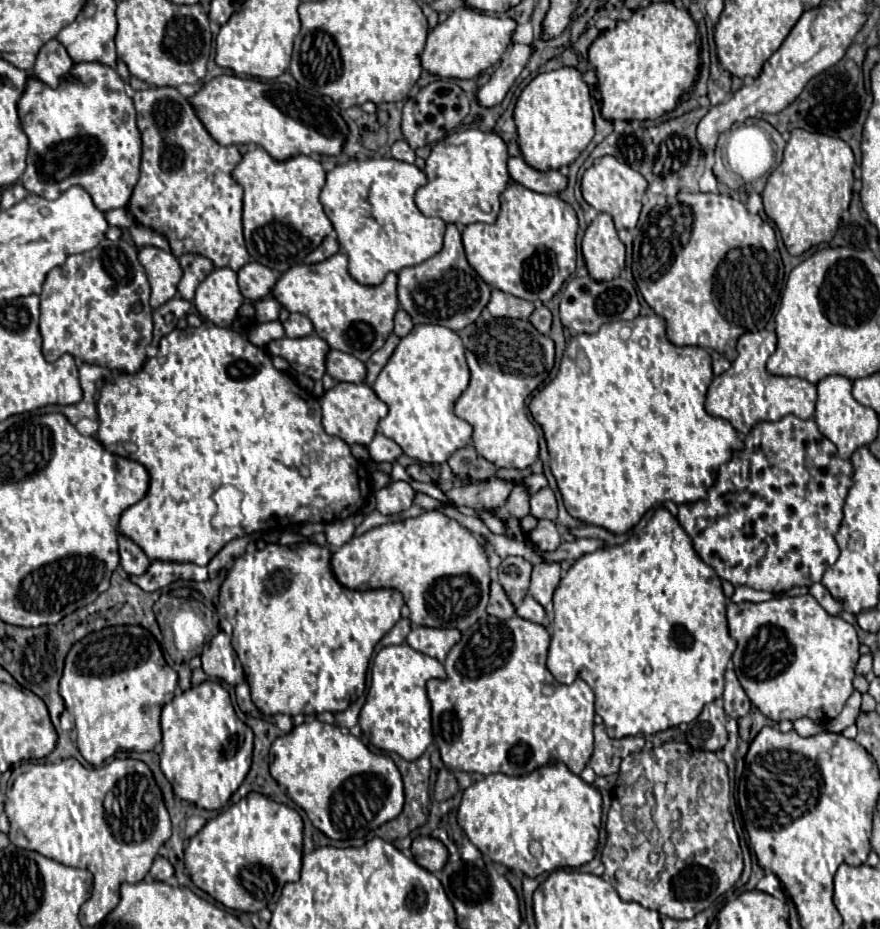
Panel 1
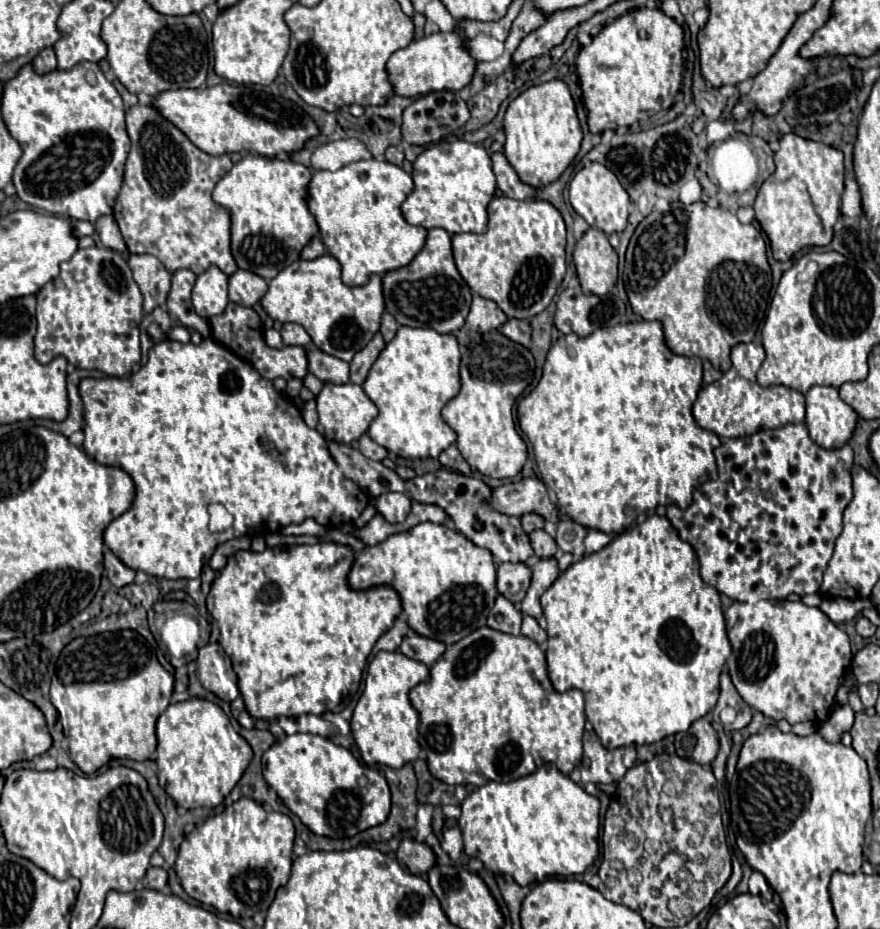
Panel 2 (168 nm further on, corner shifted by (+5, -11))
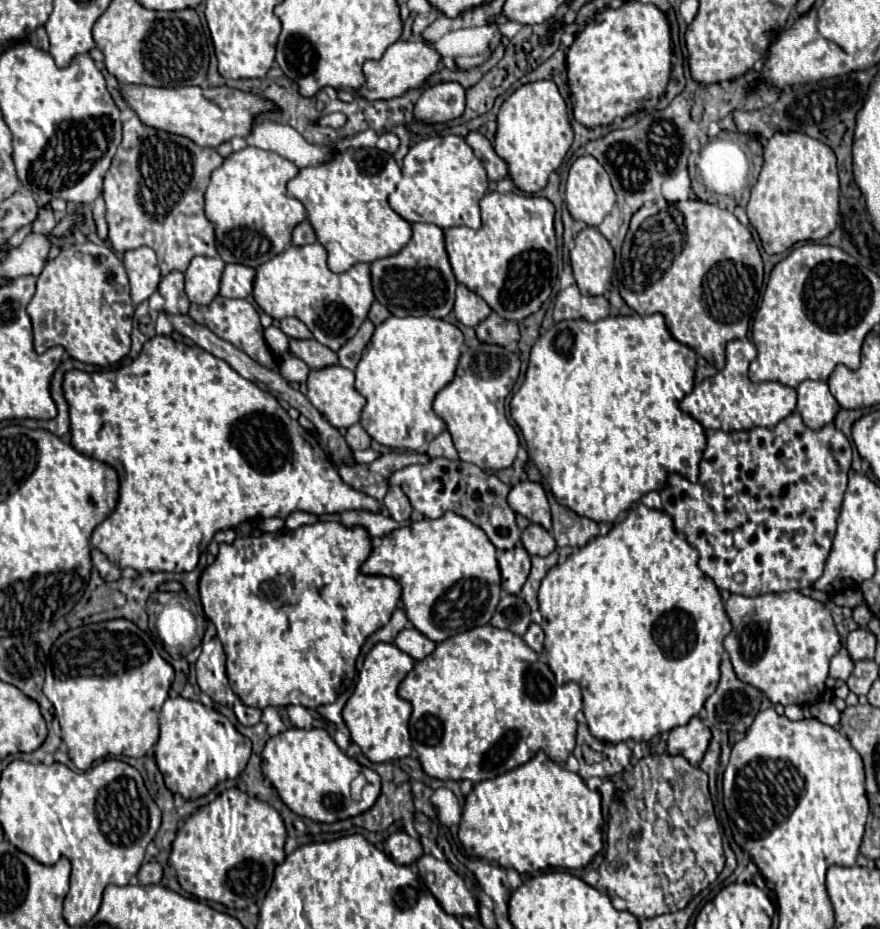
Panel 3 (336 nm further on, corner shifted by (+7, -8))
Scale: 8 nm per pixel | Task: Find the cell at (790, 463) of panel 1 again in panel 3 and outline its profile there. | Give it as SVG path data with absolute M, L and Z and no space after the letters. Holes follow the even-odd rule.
M794 411L774 429L754 427L750 431L730 433L710 431L700 461L698 481L690 483L682 475L672 473L668 477L668 487L660 491L660 497L676 531L700 551L698 565L714 579L718 589L740 593L744 597L804 589L818 581L830 553L836 521L842 509L842 495L846 493L850 461L852 447L842 431L832 423L820 431L812 431Z

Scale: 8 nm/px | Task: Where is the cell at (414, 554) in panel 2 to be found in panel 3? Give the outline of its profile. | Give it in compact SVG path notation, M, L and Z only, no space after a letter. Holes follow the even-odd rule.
M448 511L440 519L420 519L412 525L400 527L390 535L382 537L382 543L372 549L370 557L364 561L364 575L384 575L392 577L402 587L402 601L412 625L424 633L428 639L442 643L462 631L470 631L480 625L488 625L492 613L500 601L500 569L496 561L496 547L488 541L482 529L472 525L468 519Z

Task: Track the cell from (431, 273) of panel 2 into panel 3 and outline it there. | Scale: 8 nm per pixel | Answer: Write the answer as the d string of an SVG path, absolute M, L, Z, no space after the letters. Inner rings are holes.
M414 223L410 243L396 255L378 259L370 265L374 295L392 315L398 317L434 317L444 319L454 309L458 281L452 273L450 259L444 247L444 231L432 223Z

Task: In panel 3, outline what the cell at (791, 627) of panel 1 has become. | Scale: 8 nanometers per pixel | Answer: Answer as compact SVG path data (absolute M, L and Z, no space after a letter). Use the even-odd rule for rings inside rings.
M784 591L754 599L730 595L724 607L732 621L732 633L724 639L724 649L730 655L738 679L750 683L752 687L758 687L772 701L772 705L812 705L822 699L826 691L830 659L842 649L842 641L830 611L820 601L814 601L812 597L806 597L798 591Z

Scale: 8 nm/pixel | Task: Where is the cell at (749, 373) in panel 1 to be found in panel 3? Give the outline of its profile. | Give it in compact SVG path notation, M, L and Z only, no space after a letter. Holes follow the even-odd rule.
M730 341L726 345L726 367L714 377L704 379L694 387L690 395L680 401L680 409L692 415L704 429L720 431L746 431L750 427L774 429L782 419L796 411L796 389L782 383L752 383L748 379L748 367L756 359L758 351L752 341Z

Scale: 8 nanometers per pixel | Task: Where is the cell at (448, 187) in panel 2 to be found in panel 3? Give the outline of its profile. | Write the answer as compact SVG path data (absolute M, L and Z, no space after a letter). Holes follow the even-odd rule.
M458 135L418 141L404 157L402 181L390 195L390 207L410 223L434 223L440 229L466 225L480 229L480 199L488 191L488 177L472 147Z

